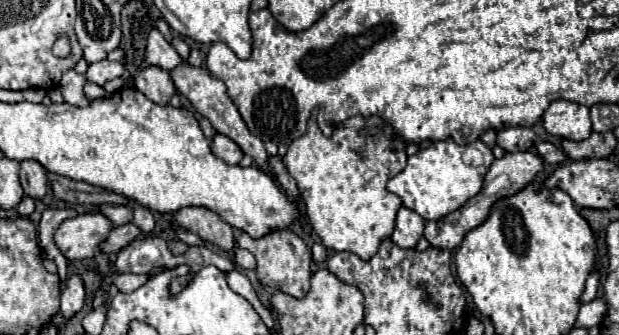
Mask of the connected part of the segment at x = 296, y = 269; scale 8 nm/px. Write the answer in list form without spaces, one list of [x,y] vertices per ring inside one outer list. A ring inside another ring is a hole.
[[[273,230],[263,238],[251,238],[247,232],[241,232],[237,238],[237,246],[253,252],[253,256],[257,258],[257,278],[261,284],[295,298],[303,298],[309,292],[311,250],[293,230]]]

